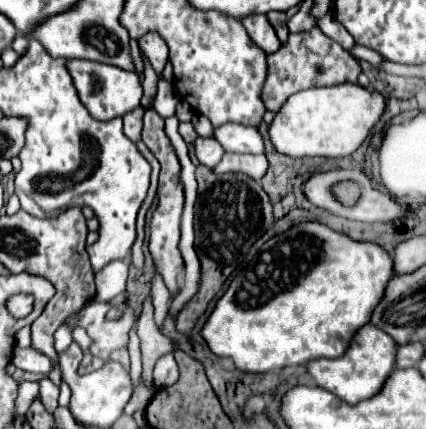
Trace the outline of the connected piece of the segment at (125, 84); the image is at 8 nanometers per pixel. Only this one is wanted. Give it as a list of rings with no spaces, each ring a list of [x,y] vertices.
[[[68,60],[68,70],[74,78],[74,86],[78,90],[80,102],[86,106],[86,110],[96,120],[112,120],[122,118],[124,114],[132,112],[140,106],[140,80],[136,72],[126,72],[116,66],[100,64],[100,62],[88,62],[88,60]]]

